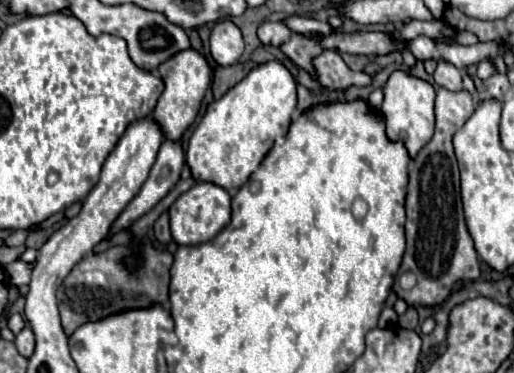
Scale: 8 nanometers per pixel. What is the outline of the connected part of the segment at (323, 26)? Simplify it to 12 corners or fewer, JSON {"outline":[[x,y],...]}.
{"outline":[[291,17],[285,23],[295,33],[335,33],[327,21]]}

